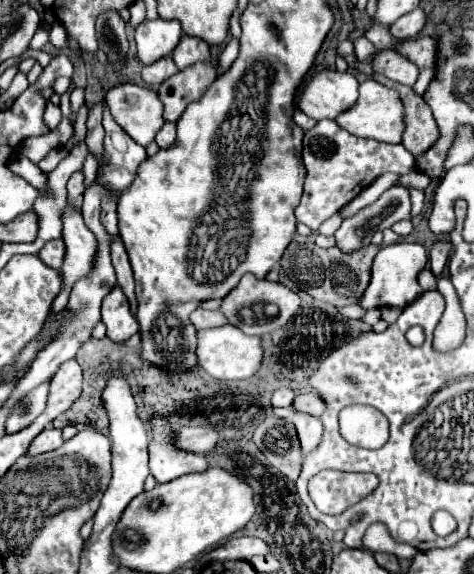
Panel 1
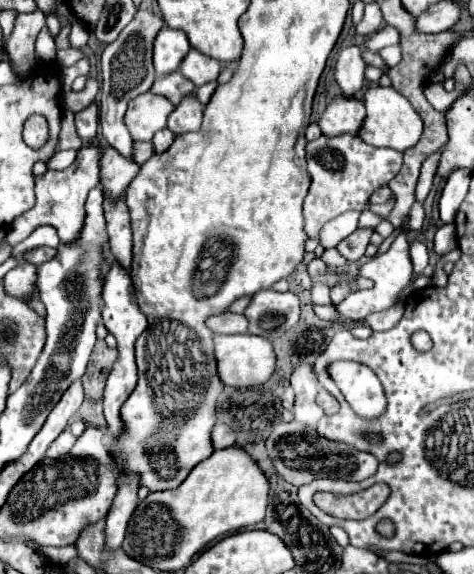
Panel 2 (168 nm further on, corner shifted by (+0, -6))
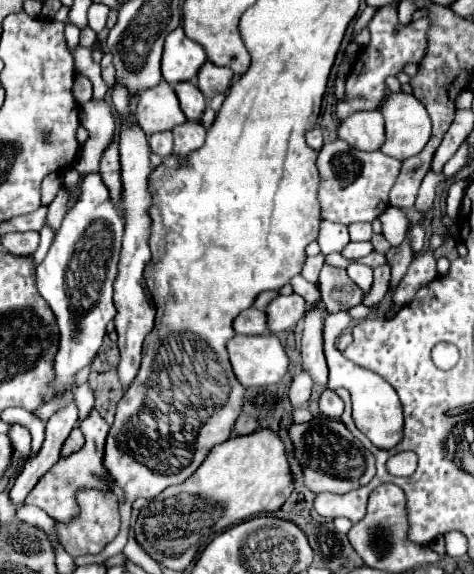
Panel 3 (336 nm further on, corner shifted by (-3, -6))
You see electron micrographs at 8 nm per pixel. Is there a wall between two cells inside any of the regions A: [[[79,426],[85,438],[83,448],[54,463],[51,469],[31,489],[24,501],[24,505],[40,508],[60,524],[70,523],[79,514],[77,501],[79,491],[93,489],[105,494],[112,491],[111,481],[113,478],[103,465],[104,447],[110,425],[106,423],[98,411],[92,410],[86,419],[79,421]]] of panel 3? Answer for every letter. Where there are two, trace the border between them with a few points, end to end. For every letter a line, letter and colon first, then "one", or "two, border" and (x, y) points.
A: one

